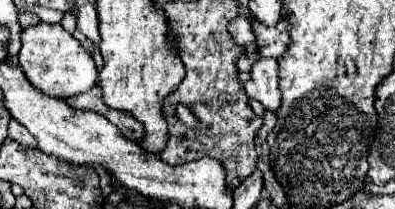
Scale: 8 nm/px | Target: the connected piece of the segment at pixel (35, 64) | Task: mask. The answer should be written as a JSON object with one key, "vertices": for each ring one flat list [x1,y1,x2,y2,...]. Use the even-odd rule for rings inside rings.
{"vertices":[[41,21,39,25,23,29,19,67,39,91,51,97,59,97,59,99,89,91,91,87,95,87,99,79,91,53,71,33,67,33,59,23,49,25]]}

